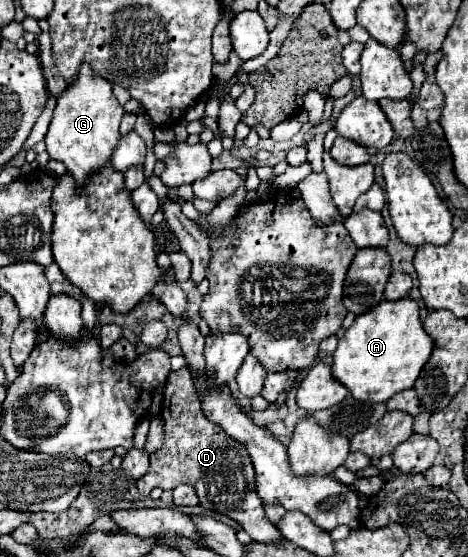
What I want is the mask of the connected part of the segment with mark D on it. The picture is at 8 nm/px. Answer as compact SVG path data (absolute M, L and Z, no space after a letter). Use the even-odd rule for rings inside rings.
M188 367L170 371L164 389L160 419L164 423L164 445L150 455L150 469L138 479L138 491L142 495L150 495L154 487L174 489L180 483L192 485L192 481L196 481L194 489L204 509L218 511L238 521L244 531L250 533L252 541L282 541L278 529L266 519L262 501L254 491L254 467L250 463L250 457L246 455L246 449L230 439L218 425L206 421Z

